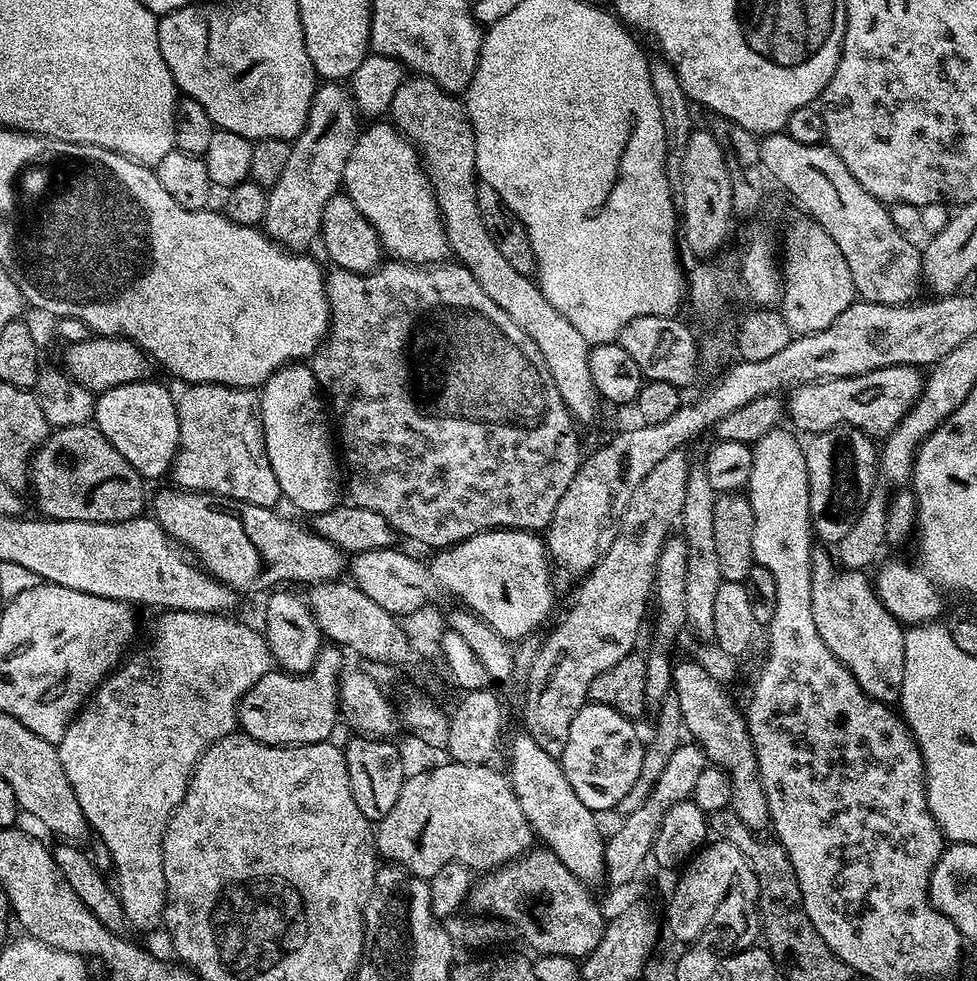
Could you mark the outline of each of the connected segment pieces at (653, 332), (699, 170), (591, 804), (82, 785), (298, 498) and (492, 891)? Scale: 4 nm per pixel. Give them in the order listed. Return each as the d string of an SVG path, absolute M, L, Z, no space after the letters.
M675 315L634 318L626 322L626 326L622 326L616 340L622 350L626 350L626 354L630 354L634 362L638 362L644 372L645 381L670 382L670 386L684 390L687 389L687 384L696 380L700 354L697 337L692 337L691 330L676 319Z
M710 130L693 131L682 159L682 240L696 256L712 256L728 240L728 231L734 225L730 170L722 154L722 146Z
M585 704L574 722L570 722L570 738L566 738L566 750L558 759L566 774L566 782L578 794L580 801L597 814L611 813L622 798L630 794L631 786L638 778L642 766L645 741L640 741L629 717L618 714L610 706Z
M164 610L157 616L160 617L157 618L156 625L152 628L152 637L149 638L148 645L140 649L137 647L111 676L105 678L96 687L88 703L68 723L66 734L60 739L58 745L62 768L66 772L70 786L73 787L75 797L78 798L82 814L88 820L88 827L93 833L97 832L100 835L100 838L98 838L99 843L104 845L112 859L114 875L116 874L114 887L120 894L122 910L126 910L129 925L135 931L137 928L140 932L148 932L151 928L161 927L164 919L164 904L168 899L166 898L166 874L162 866L162 842L166 834L166 826L170 822L174 810L186 794L188 780L192 777L192 771L196 769L200 755L214 742L218 742L237 731L236 711L241 698L246 694L246 690L250 690L254 686L254 682L258 682L258 678L262 678L267 672L273 671L274 668L274 661L263 631L256 629L255 632L250 625L235 620L235 615L219 612L174 612Z
M304 362L285 364L259 389L260 417L264 427L266 454L270 458L270 466L274 470L274 478L278 478L281 497L289 500L296 508L307 514L325 512L337 507L342 497L342 460L334 443L334 428L330 423L330 412L326 407L320 383L316 380L311 367Z
M536 846L517 860L483 873L469 889L466 904L468 908L473 908L473 913L495 918L505 925L508 923L533 948L533 953L583 958L592 953L594 946L598 946L606 923L606 916L600 913L599 906L592 901L592 896L588 892L591 891L580 880L574 878L574 874L570 874L570 870L562 866L562 862L558 862L553 852L549 852L543 846Z

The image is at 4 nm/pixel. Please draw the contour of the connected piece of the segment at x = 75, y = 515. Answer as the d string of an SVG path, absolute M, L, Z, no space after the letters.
M95 423L82 426L57 428L48 439L32 454L30 465L30 492L36 495L36 504L40 507L39 515L54 520L81 520L82 522L126 522L137 519L145 511L145 481L136 473L134 466L114 450Z

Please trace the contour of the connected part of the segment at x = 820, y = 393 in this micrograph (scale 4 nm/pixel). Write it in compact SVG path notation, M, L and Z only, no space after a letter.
M910 364L879 368L857 376L798 384L787 393L786 416L792 419L791 427L797 433L815 434L836 428L839 424L848 424L868 436L883 438L892 433L898 422L902 422L923 388L924 376L921 369Z

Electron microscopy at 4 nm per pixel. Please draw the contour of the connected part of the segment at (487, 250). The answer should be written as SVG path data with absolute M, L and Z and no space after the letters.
M413 75L405 79L402 86L398 86L390 109L390 120L411 140L416 151L420 153L421 165L436 195L451 255L468 268L470 274L474 274L478 286L482 286L487 296L497 306L502 306L502 310L510 314L511 320L531 338L534 346L542 350L542 358L546 358L550 378L554 378L554 386L558 386L558 394L562 394L562 402L566 402L569 412L581 425L588 424L596 416L596 407L601 407L602 404L596 393L596 380L592 376L592 363L588 357L590 346L586 338L582 338L582 334L578 334L578 330L566 318L562 318L562 314L558 314L558 310L554 310L550 302L546 302L546 296L542 294L539 283L531 275L514 270L514 266L510 266L510 262L506 262L504 255L498 251L498 246L494 246L494 238L490 238L486 225L482 223L482 214L478 211L474 130L468 120L465 105L461 101L459 104L456 100L459 99L453 93L442 90L442 86L438 86L432 80L427 80L425 76Z

